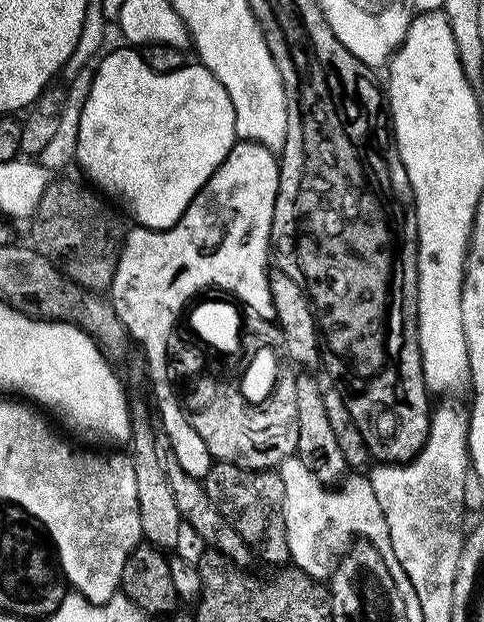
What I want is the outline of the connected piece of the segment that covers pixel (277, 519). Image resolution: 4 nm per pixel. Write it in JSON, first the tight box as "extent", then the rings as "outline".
{"extent":[204,461,290,567],"outline":[[[215,461],[204,484],[208,499],[216,503],[216,511],[232,523],[257,560],[259,557],[273,567],[285,566],[290,561],[288,531],[284,527],[284,483],[277,471],[245,469],[227,461]]]}

